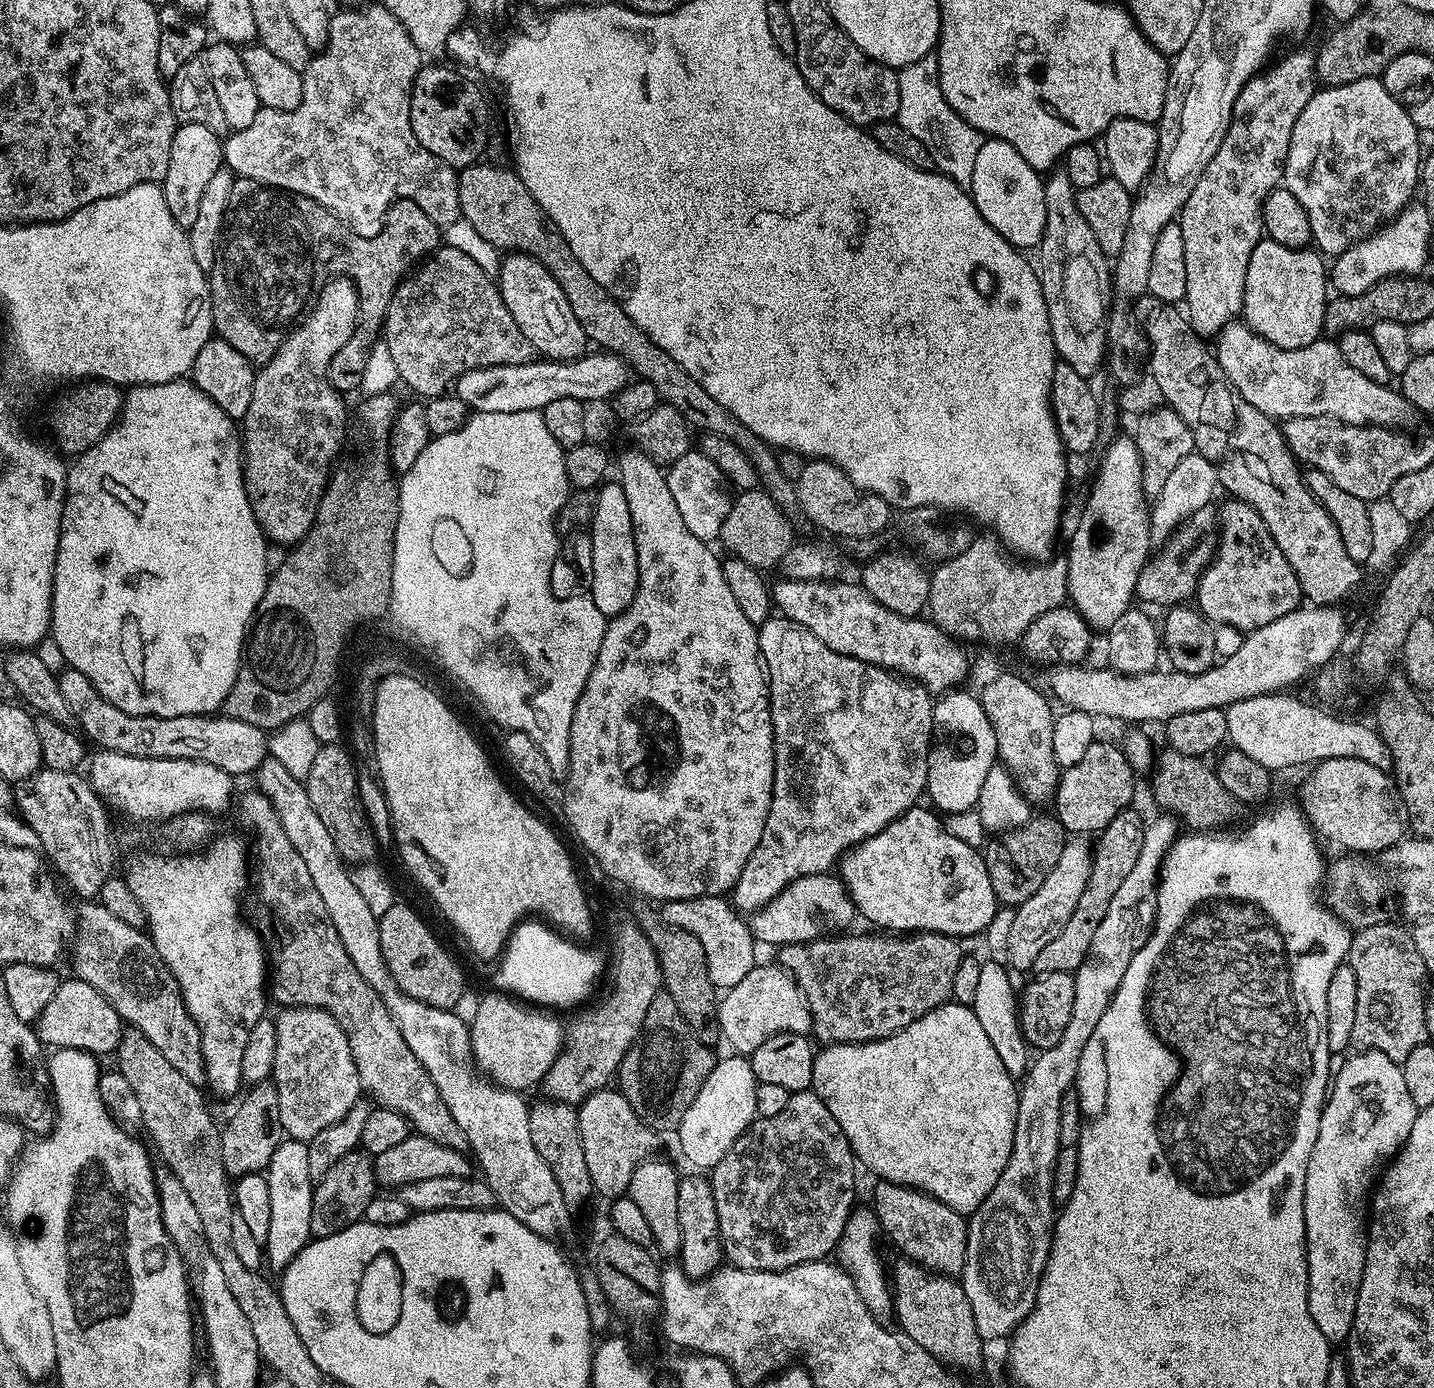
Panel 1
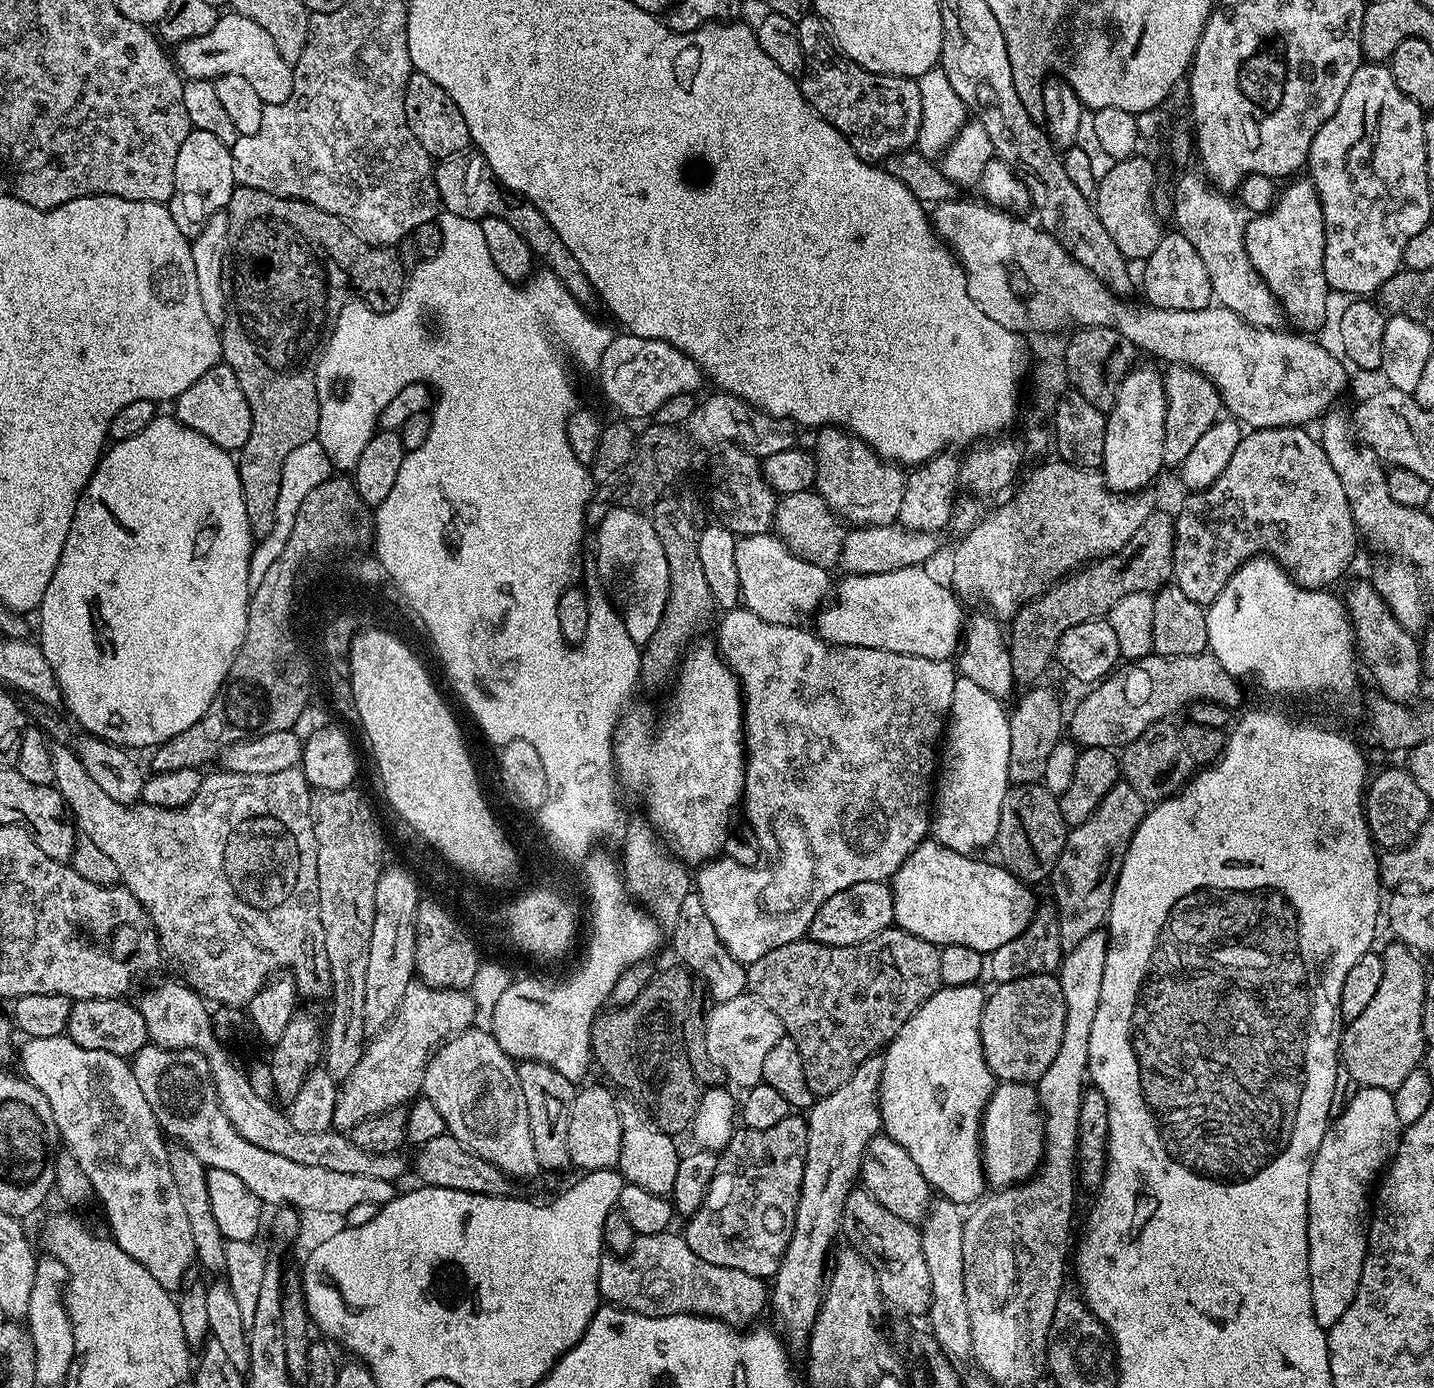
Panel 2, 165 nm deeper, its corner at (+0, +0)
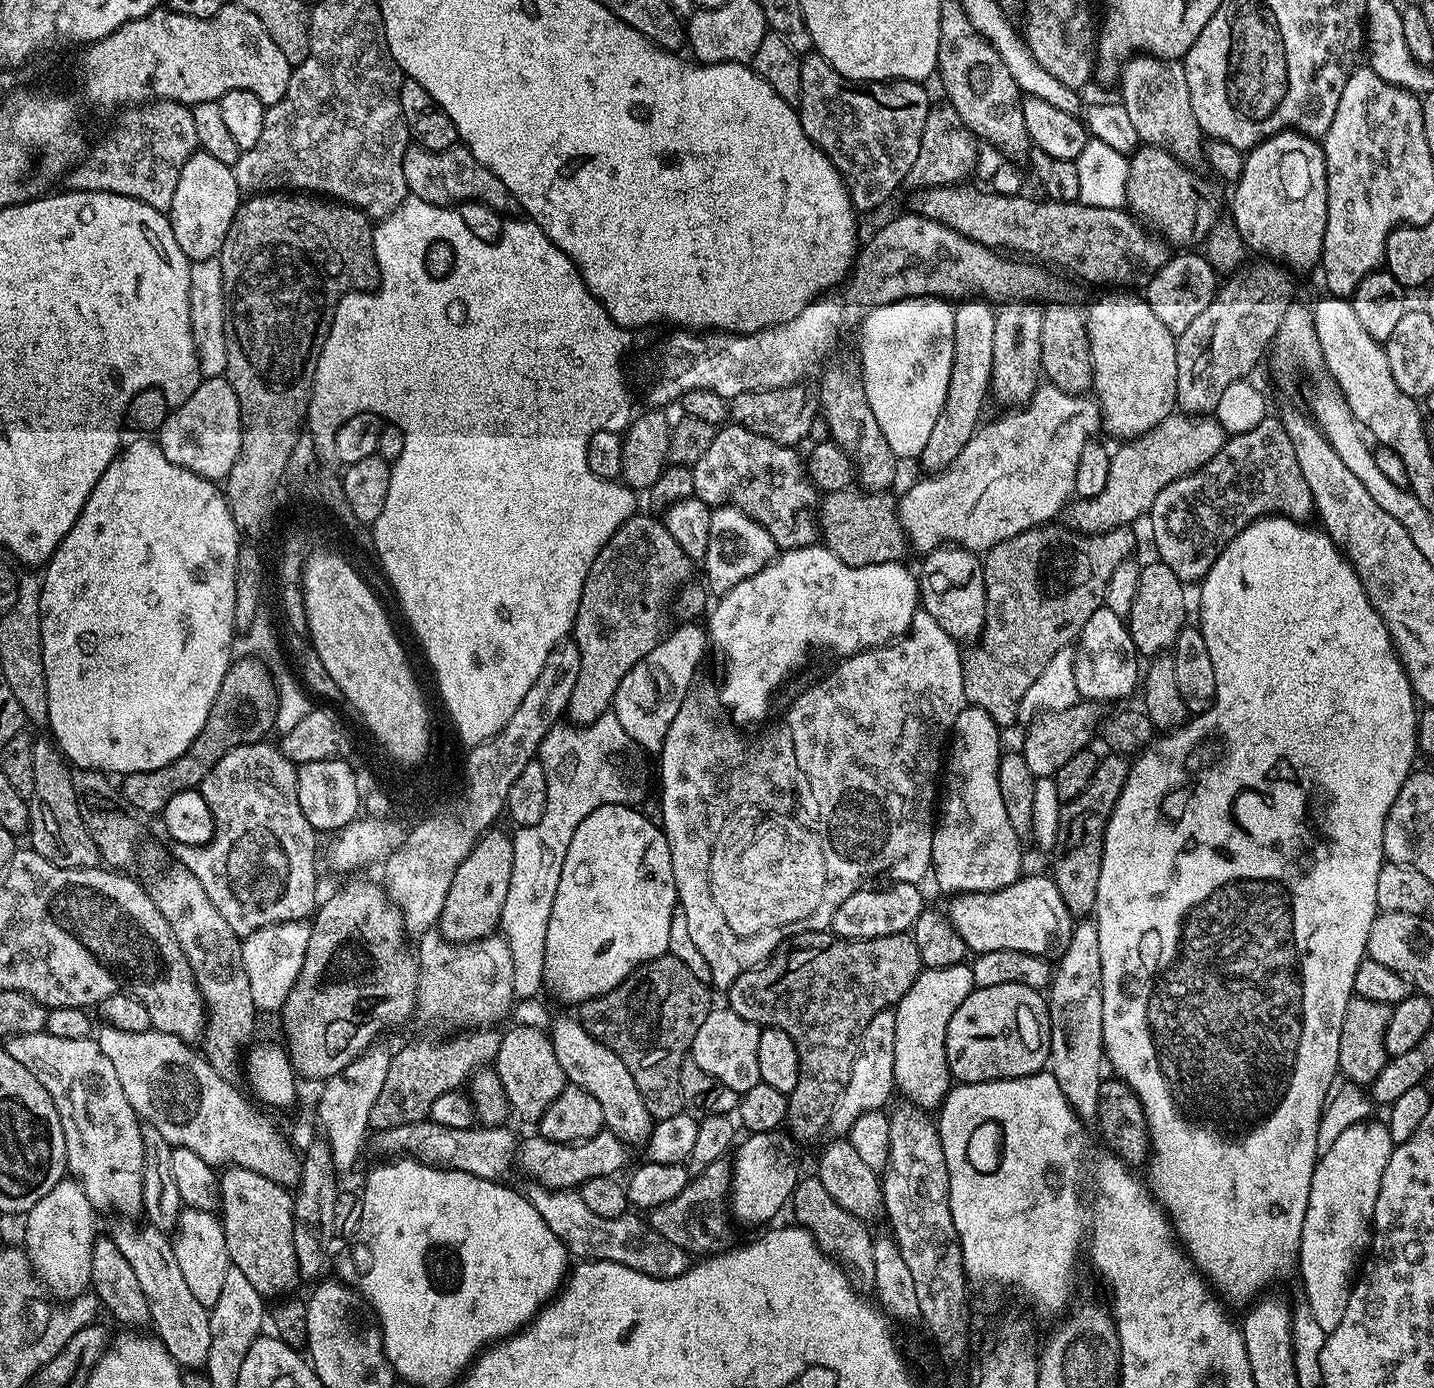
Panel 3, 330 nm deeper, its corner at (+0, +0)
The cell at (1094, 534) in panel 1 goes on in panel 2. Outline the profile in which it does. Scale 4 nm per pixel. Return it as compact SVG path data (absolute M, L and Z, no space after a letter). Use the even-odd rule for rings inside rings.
M1133 367L1120 384L1116 405L1106 413L1106 446L1102 471L1104 481L1117 494L1147 489L1164 463L1166 394L1161 369Z

